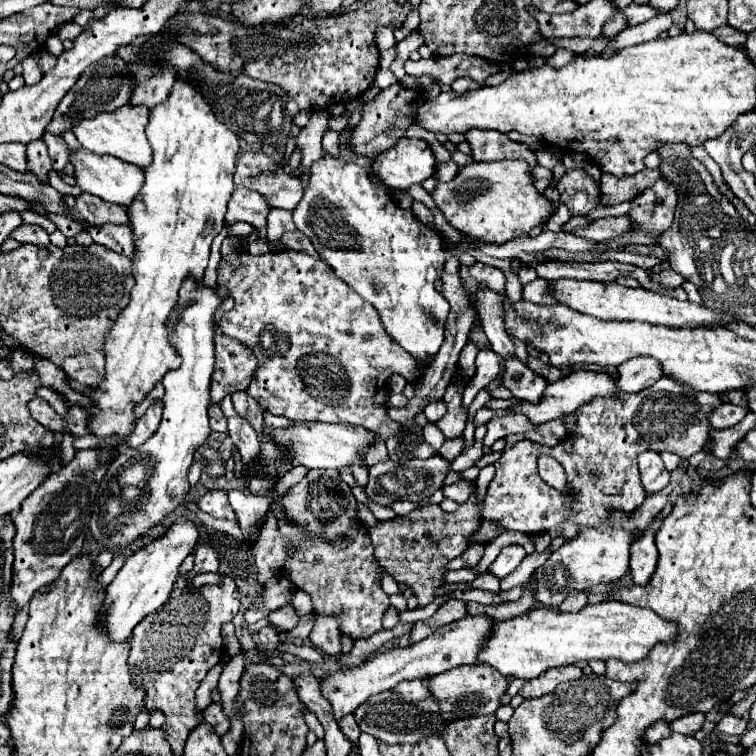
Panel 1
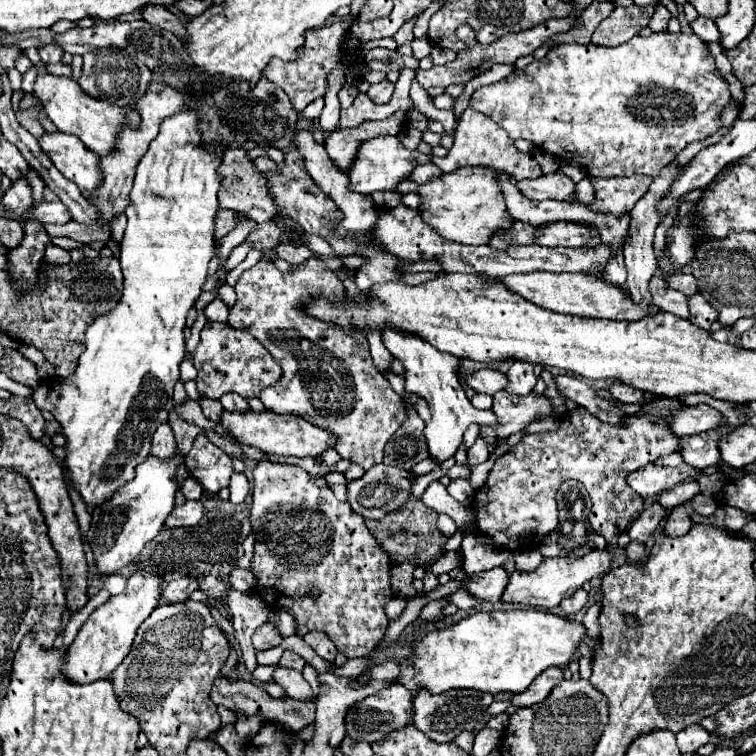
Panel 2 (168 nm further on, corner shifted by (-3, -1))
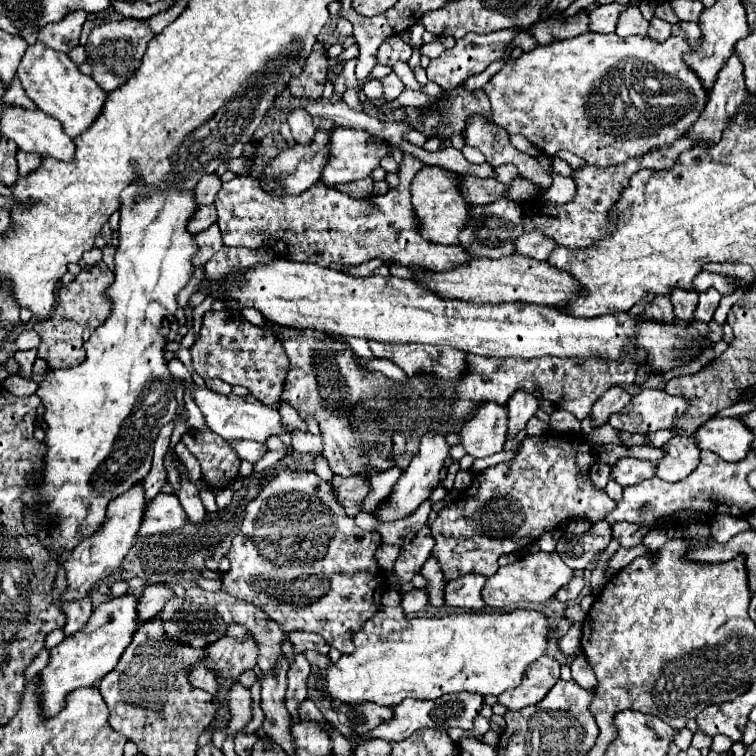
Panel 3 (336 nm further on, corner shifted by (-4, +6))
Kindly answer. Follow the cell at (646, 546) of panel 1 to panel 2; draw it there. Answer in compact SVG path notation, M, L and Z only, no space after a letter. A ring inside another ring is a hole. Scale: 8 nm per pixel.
M629 541L629 545L625 547L625 551L627 551L627 557L631 561L639 561L645 555L645 545L639 543L639 541Z

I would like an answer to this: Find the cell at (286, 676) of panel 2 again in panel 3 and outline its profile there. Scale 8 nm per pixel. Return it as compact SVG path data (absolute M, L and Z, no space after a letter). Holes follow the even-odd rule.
M192 588L186 592L186 598L172 598L164 610L160 612L160 618L166 622L164 628L170 636L174 636L178 642L182 644L190 644L194 648L202 648L208 646L212 642L216 642L220 636L224 636L226 626L232 622L244 624L246 630L256 638L260 652L258 652L258 666L264 672L276 672L276 660L280 660L280 646L282 642L288 638L288 634L282 632L280 624L276 624L274 620L268 620L268 616L264 616L264 612L260 612L260 608L256 608L254 604L248 604L240 598L228 596L228 592L206 592L202 588Z

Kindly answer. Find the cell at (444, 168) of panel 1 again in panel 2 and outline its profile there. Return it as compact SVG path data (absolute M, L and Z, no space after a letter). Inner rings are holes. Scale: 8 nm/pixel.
M429 161L429 163L425 163L425 165L417 165L417 167L411 171L409 179L411 179L411 181L415 181L415 183L427 183L427 179L437 177L437 175L441 175L439 167L437 167L437 165L433 165L433 163Z

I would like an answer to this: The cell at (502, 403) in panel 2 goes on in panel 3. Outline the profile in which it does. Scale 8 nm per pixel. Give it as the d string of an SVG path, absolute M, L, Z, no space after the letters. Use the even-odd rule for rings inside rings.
M486 402L476 416L460 430L460 442L474 458L486 458L504 448L504 436L508 434L508 406Z

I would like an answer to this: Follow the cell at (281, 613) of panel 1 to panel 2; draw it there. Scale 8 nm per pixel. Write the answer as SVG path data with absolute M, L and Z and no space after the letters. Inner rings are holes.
M263 623L253 633L253 647L255 649L271 649L271 647L277 647L279 643L281 643L279 631L275 627L271 627L269 623Z

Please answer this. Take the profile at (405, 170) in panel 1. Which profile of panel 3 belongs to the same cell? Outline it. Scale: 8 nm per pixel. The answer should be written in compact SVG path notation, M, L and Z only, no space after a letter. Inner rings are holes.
M334 126L332 138L330 138L330 162L324 166L320 180L326 186L338 186L338 184L354 182L354 180L364 180L372 176L372 170L380 166L380 160L384 156L388 156L388 144L382 142L380 138L374 138L364 130L350 130L350 128Z

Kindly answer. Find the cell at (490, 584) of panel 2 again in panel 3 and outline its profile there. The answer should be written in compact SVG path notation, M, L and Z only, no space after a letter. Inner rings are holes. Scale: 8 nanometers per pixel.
M460 576L460 580L452 580L446 584L446 604L452 608L468 608L474 612L482 612L486 608L482 598L482 588L486 584L486 576Z

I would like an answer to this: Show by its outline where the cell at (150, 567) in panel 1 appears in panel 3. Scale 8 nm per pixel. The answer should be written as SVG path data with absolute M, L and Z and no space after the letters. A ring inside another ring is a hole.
M124 594L120 598L102 602L98 608L92 610L92 616L86 622L84 630L78 630L76 634L66 636L62 644L50 650L50 662L40 672L40 680L44 686L44 692L42 692L44 714L56 716L56 712L64 708L64 700L68 692L82 686L94 686L118 664L124 648L130 644L132 634L138 628L138 612L136 612L138 602L140 600L134 594Z

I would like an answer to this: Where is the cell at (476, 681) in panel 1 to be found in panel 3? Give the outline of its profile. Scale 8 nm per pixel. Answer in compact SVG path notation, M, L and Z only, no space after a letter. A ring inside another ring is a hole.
M456 692L448 696L440 696L440 700L404 700L404 704L398 704L394 708L394 718L378 728L374 728L370 734L362 738L382 738L382 740L404 740L408 738L414 730L420 728L440 728L440 730L450 730L450 728L472 728L472 720L480 714L482 708L482 696L474 692Z

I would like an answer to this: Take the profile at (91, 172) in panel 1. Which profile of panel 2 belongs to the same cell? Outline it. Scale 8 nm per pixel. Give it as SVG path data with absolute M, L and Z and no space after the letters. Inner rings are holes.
M45 131L39 137L39 145L47 153L51 163L67 179L77 183L79 189L95 189L101 183L99 155L87 151L87 147L83 147L83 143L75 135Z

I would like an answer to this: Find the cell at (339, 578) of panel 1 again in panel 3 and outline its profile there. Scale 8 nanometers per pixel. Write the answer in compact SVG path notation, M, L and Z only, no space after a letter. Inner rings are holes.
M282 468L274 478L266 480L258 496L246 504L244 524L228 552L230 570L222 582L228 594L248 600L256 608L264 610L272 620L282 624L284 632L316 632L332 648L348 654L354 648L354 632L358 632L366 620L380 610L380 596L388 588L376 560L380 544L382 536L378 532L362 534L354 516L348 516L344 508L340 508L336 496L332 496L330 482L320 480L314 472Z

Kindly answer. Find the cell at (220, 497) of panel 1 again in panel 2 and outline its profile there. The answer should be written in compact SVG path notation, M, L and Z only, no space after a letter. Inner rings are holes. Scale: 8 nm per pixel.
M185 501L183 505L175 505L169 513L165 527L193 527L203 517L203 503L201 501Z

